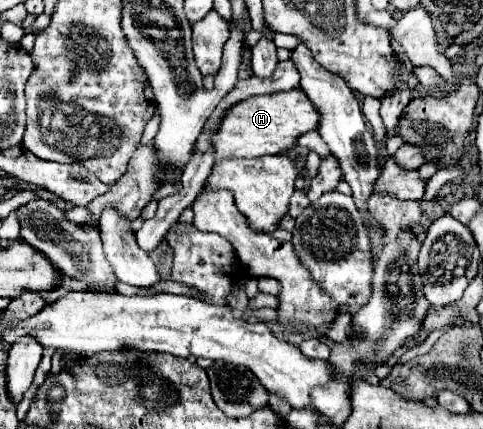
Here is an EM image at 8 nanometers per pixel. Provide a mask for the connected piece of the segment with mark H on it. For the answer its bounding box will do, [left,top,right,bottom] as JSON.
[209,90,317,164]

